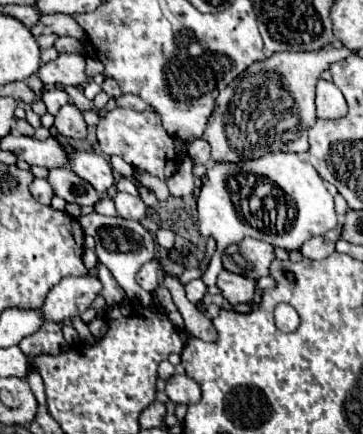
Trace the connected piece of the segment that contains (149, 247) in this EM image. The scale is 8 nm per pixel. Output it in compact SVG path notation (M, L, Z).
M91 213L79 219L79 225L83 227L85 235L91 235L97 243L95 251L99 255L99 261L107 265L107 269L113 273L117 283L123 287L127 297L133 303L141 303L143 306L153 306L153 296L151 293L141 289L137 283L137 271L141 269L143 263L155 257L155 241L149 235L149 231L139 223L139 221L129 221L121 217L105 217L99 213Z

